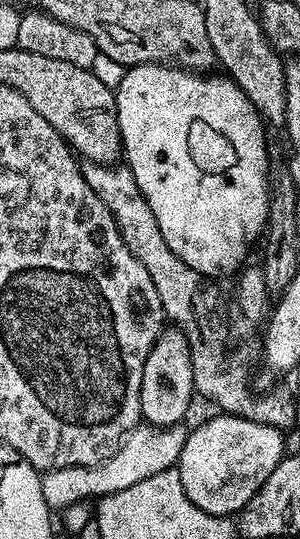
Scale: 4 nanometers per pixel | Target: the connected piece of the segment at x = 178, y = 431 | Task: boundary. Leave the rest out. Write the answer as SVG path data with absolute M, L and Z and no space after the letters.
M185 424L169 425L167 429L133 429L122 441L120 448L108 459L104 459L101 465L77 465L43 472L41 478L44 499L51 510L63 511L77 501L101 499L124 487L132 487L132 483L140 483L152 475L160 475L160 471L173 469L180 459L180 451L186 442L187 432Z

